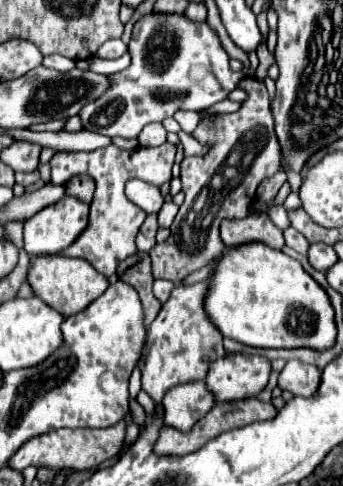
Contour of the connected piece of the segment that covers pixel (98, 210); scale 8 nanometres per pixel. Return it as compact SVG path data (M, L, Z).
M168 141L160 147L136 147L132 151L124 151L114 145L100 147L96 151L80 151L80 153L58 151L50 159L52 183L66 183L68 179L72 179L74 175L80 175L80 173L86 173L96 179L96 193L90 203L88 229L84 229L84 233L80 233L80 239L76 239L68 249L64 249L64 253L58 253L58 255L86 259L102 275L106 275L106 277L114 275L118 269L118 263L136 253L134 237L146 219L146 211L140 209L138 205L134 205L124 195L126 181L142 179L142 181L148 181L150 185L162 185L162 183L170 181L174 157L176 157L176 145L172 145Z

